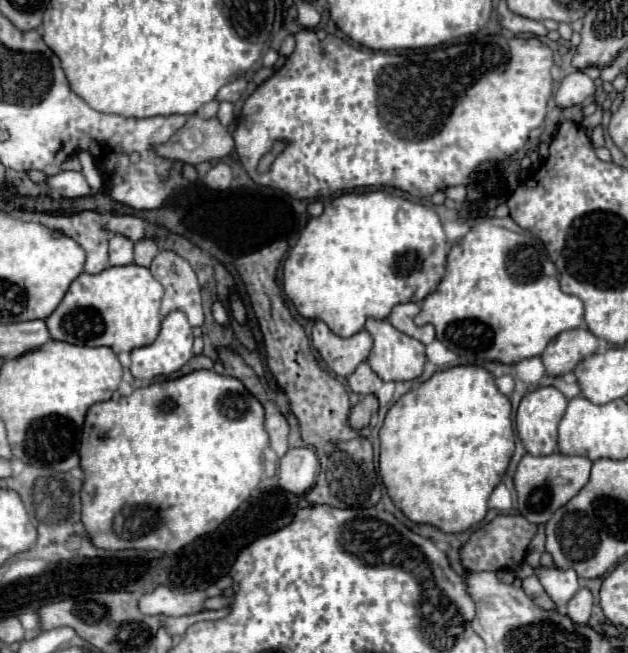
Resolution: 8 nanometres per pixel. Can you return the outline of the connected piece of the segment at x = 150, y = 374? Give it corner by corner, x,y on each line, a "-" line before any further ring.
170,312
164,320
162,320
162,330
158,334
158,338
144,348
136,348
132,350
132,366
130,372
136,380
154,380
156,376
166,376
172,372
178,372
194,354
192,354
192,326
186,320
184,312

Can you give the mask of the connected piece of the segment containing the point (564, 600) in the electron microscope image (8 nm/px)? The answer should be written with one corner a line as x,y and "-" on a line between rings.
522,562
514,574
524,580
526,576
538,576
540,584
544,586
544,590
548,592
548,596
556,602
558,608
564,608
568,604
568,600
578,592
580,588
580,580
578,580
578,574
568,568
568,570
560,570
558,566
530,566
528,562

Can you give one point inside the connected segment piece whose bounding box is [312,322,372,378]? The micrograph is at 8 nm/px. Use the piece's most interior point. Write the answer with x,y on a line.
342,355

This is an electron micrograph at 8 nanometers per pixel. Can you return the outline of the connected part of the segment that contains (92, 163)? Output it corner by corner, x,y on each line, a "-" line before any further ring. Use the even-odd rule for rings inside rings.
80,152
78,158
80,158
80,164
82,164
82,174
86,176
86,180
88,180
88,184
90,184
90,190
92,190
90,194
96,196
96,194
102,190
102,184
104,184
102,172
100,172
96,160
94,160
88,152

